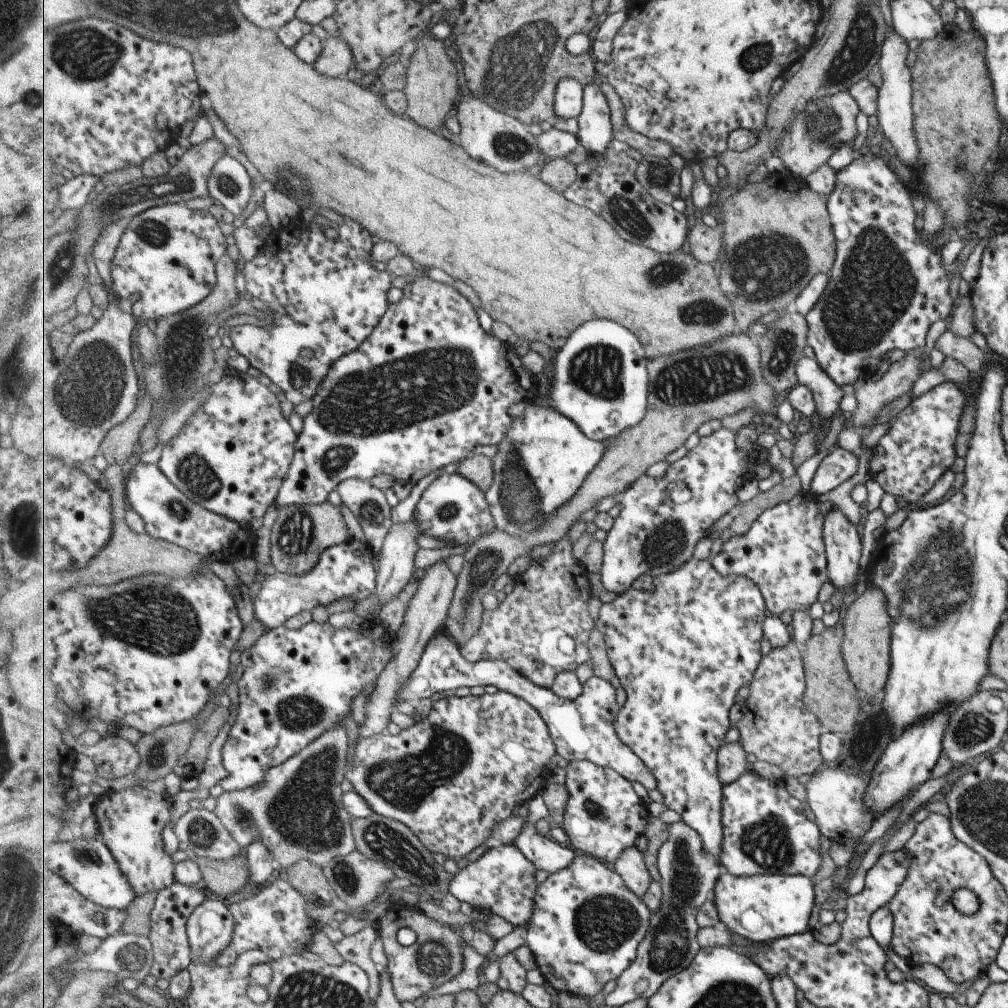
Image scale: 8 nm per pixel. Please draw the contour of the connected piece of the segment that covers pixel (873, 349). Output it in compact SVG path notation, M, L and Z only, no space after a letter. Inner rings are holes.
M860 155L857 160L840 169L835 174L833 191L828 195L829 213L828 216L833 216L833 231L837 232L837 264L832 264L833 272L828 273L828 284L823 292L823 295L815 302L815 305L809 313L804 316L806 321L806 344L813 349L815 360L822 372L834 382L837 387L853 384L857 380L869 380L873 372L876 370L878 362L885 360L886 352L893 349L901 350L905 353L920 352L925 345L925 337L928 328L933 322L941 319L944 320L951 312L952 300L948 294L949 281L947 280L947 268L940 266L940 250L945 243L955 238L953 231L949 229L939 230L933 236L927 236L928 241L937 246L936 252L931 252L925 245L925 240L916 234L913 228L915 213L909 200L912 184L907 184L899 180L889 166L883 156L863 156Z

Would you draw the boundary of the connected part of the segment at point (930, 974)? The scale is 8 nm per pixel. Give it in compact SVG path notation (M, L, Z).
M924 963L924 964L919 964L919 965L913 965L913 966L911 966L911 970L912 970L912 972L913 972L913 974L912 974L912 975L913 975L913 977L915 977L915 980L919 980L919 982L921 982L921 984L923 984L923 986L925 986L925 988L929 988L929 990L933 990L933 992L934 992L934 993L936 993L936 994L937 994L937 995L939 995L939 996L944 996L944 995L945 995L945 994L950 994L950 995L952 995L952 994L958 994L958 995L961 995L961 994L963 994L963 993L964 993L964 992L965 992L965 991L966 991L966 989L968 989L968 988L969 988L969 986L970 986L970 985L971 985L971 983L972 983L972 981L974 981L974 980L976 980L976 979L978 979L978 978L973 978L973 980L967 980L967 982L961 982L961 984L956 984L956 983L953 983L953 982L952 982L952 981L951 981L951 980L949 980L949 978L947 978L947 976L945 976L945 974L943 974L943 972L941 972L941 970L939 970L939 968L936 968L936 967L935 967L935 966L932 966L932 965L931 965L931 964L928 964L928 963Z

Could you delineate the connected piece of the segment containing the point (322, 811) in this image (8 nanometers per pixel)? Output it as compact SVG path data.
M342 724L328 731L316 742L309 744L304 752L293 756L287 763L269 770L261 784L240 791L223 791L216 802L215 814L219 816L229 834L243 847L253 842L269 846L278 867L287 870L301 860L325 867L339 856L348 856L356 851L356 838L352 832L353 816L344 808L342 797L347 785L345 772L349 758L349 736Z

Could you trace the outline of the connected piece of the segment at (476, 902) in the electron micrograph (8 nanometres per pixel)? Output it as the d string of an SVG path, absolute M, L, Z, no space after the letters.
M500 845L469 863L455 874L450 883L450 893L460 902L469 903L474 909L483 908L491 914L503 917L513 926L529 926L535 908L535 897L538 890L535 874L538 869L525 854L515 845Z

